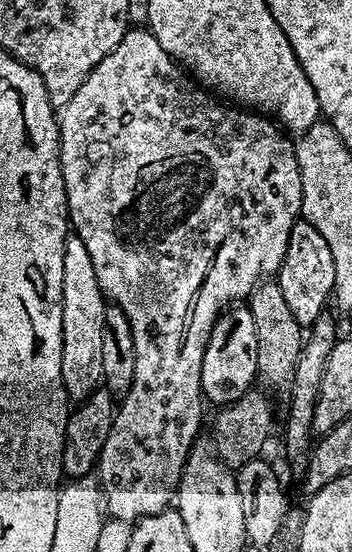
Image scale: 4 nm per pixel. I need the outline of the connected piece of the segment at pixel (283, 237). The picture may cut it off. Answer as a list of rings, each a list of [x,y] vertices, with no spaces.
[[[147,27],[129,28],[122,43],[118,43],[118,47],[114,47],[114,51],[110,51],[110,55],[106,55],[106,59],[102,59],[102,63],[98,63],[98,67],[94,67],[90,75],[86,75],[86,83],[78,87],[74,99],[70,99],[70,103],[59,110],[58,120],[60,166],[68,200],[68,220],[75,236],[86,243],[90,263],[94,263],[94,275],[98,275],[98,287],[111,304],[126,311],[126,319],[130,319],[130,327],[134,331],[134,383],[119,402],[112,418],[110,435],[106,435],[106,447],[102,447],[100,452],[98,485],[103,492],[103,508],[107,516],[117,521],[135,523],[141,517],[161,513],[173,504],[188,453],[197,444],[199,437],[196,436],[204,421],[206,402],[200,391],[200,380],[202,355],[206,351],[210,331],[221,313],[233,303],[243,302],[261,278],[279,274],[290,231],[302,217],[302,175],[298,169],[296,146],[291,140],[288,142],[289,134],[275,120],[244,107],[221,103],[173,61],[170,54],[162,51],[162,43],[154,39],[152,30]]]

